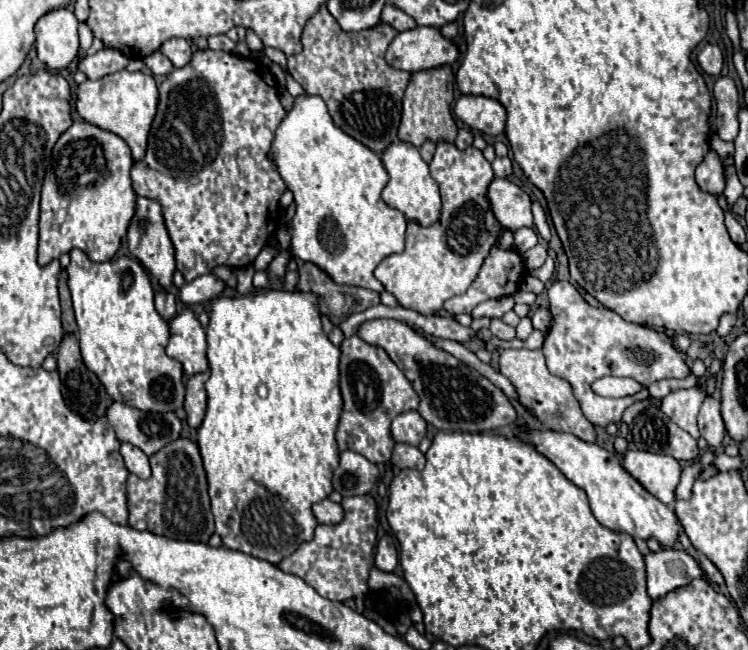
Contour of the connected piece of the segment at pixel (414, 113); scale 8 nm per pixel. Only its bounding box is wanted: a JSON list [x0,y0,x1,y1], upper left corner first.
[398,65,458,147]

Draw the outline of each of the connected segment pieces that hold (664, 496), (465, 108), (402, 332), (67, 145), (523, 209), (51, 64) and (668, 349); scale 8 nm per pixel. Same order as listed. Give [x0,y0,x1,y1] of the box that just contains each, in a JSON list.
[[622,451,680,505],[454,95,506,135],[358,319,516,433],[38,121,136,265],[488,179,534,229],[34,7,78,71],[542,281,690,427]]

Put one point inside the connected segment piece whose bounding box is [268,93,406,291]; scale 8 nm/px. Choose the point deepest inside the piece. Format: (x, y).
(342, 225)

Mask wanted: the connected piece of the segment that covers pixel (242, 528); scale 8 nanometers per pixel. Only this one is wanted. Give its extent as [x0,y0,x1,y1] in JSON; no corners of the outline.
[198,289,342,563]

